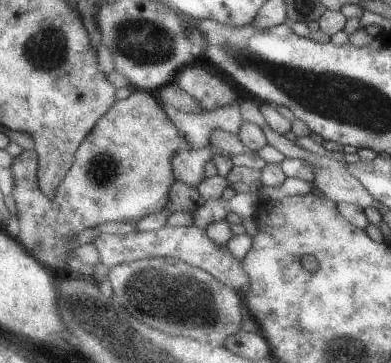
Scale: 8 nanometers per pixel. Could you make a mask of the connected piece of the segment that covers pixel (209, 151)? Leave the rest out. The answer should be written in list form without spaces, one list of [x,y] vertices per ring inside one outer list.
[[[210,140],[203,149],[181,150],[173,160],[175,173],[182,182],[199,188],[207,178],[207,164],[221,154],[222,149]]]

